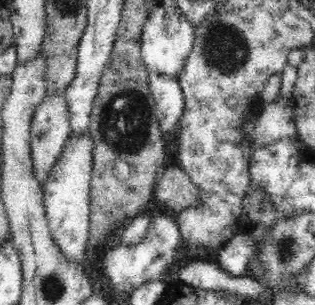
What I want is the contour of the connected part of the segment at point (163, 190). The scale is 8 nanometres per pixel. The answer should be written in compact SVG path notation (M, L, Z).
M172 167L160 172L153 197L178 214L200 203L200 189L180 167Z

